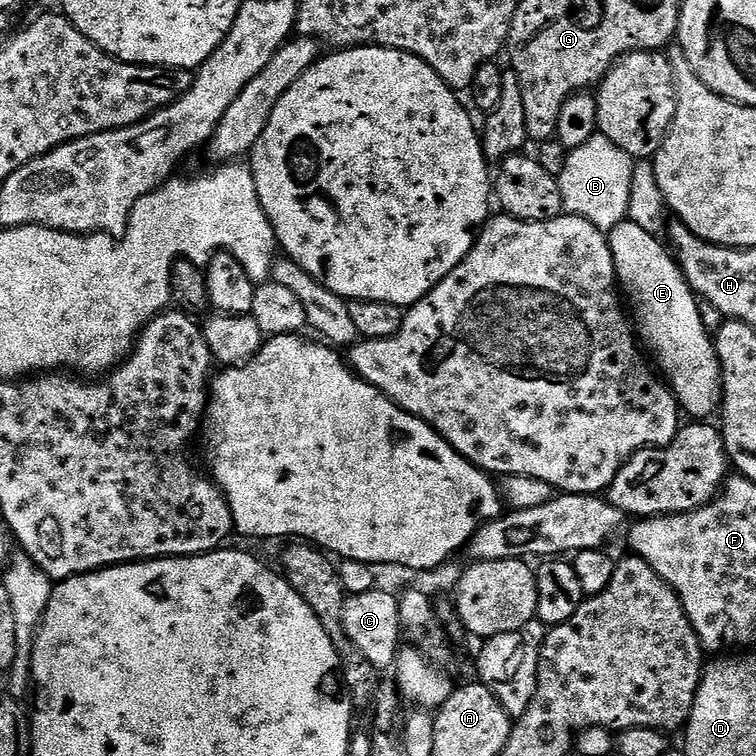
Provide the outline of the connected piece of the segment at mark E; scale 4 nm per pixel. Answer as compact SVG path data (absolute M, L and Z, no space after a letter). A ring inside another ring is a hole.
M630 219L612 228L607 238L616 278L626 297L635 331L654 360L656 355L655 363L676 395L676 403L692 418L712 418L708 416L715 412L717 415L722 404L722 381L714 336L703 325L700 300L681 274L665 241L659 235L642 230Z

